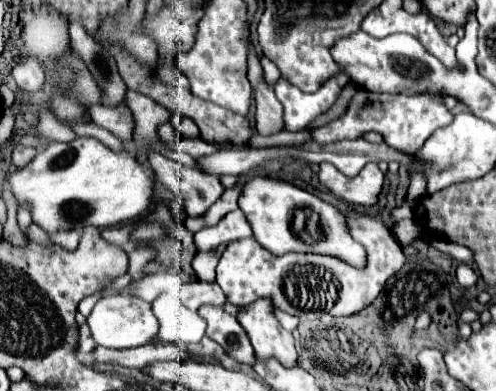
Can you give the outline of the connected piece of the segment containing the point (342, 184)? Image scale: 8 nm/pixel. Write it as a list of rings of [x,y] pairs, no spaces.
[[[331,163],[319,165],[319,177],[321,181],[343,201],[355,203],[355,205],[373,205],[377,203],[377,195],[383,185],[383,173],[377,167],[377,163],[369,163],[361,169],[361,173],[353,179],[347,179],[337,167]]]

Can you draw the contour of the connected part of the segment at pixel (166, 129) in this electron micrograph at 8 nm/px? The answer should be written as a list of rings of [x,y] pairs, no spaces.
[[[163,123],[162,125],[159,125],[159,137],[165,141],[165,143],[175,143],[177,139],[179,138],[179,135],[177,131],[175,131],[175,127],[173,127],[173,123]]]

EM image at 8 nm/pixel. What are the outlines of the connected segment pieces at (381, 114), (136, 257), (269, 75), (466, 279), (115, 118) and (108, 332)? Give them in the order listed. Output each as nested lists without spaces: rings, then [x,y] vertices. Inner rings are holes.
[[[363,89],[357,91],[353,97],[347,113],[335,121],[331,121],[325,127],[317,127],[313,131],[313,139],[317,143],[331,143],[341,139],[357,139],[367,131],[375,131],[383,135],[383,141],[403,153],[415,153],[431,135],[435,129],[445,127],[453,121],[451,111],[447,111],[439,103],[439,95],[435,93],[423,93],[423,95],[379,95],[379,93],[367,93],[363,95]]]
[[[141,247],[141,249],[135,249],[133,253],[129,253],[129,269],[127,269],[127,273],[131,275],[131,285],[135,285],[137,281],[141,281],[145,277],[145,267],[153,259],[153,255],[155,255],[153,247]]]
[[[265,55],[261,57],[261,67],[263,67],[263,79],[265,79],[265,83],[271,85],[271,89],[273,89],[273,81],[277,81],[279,69],[277,69]]]
[[[459,263],[457,269],[455,269],[455,277],[459,281],[461,287],[471,287],[475,281],[477,281],[477,275],[475,271],[467,265],[467,263]]]
[[[121,103],[115,109],[103,107],[103,105],[95,105],[95,107],[89,109],[89,117],[91,117],[93,123],[97,123],[99,127],[111,131],[121,141],[125,141],[125,143],[131,141],[133,117],[131,117],[131,111],[129,111],[129,107],[125,103]]]
[[[121,295],[105,297],[97,301],[91,315],[87,317],[87,325],[89,325],[91,337],[95,339],[95,343],[109,347],[109,349],[129,349],[129,347],[145,345],[157,335],[157,329],[159,329],[151,303],[139,297],[121,297]]]

